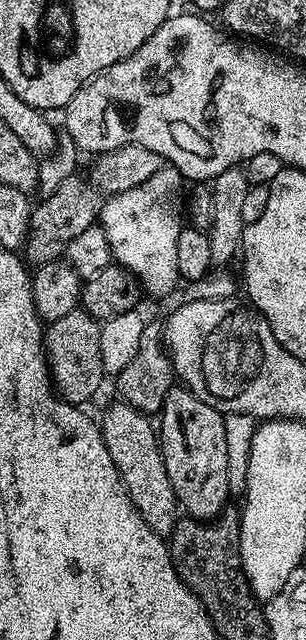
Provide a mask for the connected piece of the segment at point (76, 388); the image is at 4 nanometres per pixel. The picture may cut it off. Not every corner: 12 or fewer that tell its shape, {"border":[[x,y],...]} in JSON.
{"border":[[82,307],[46,325],[54,391],[86,405],[99,392],[100,321]]}

